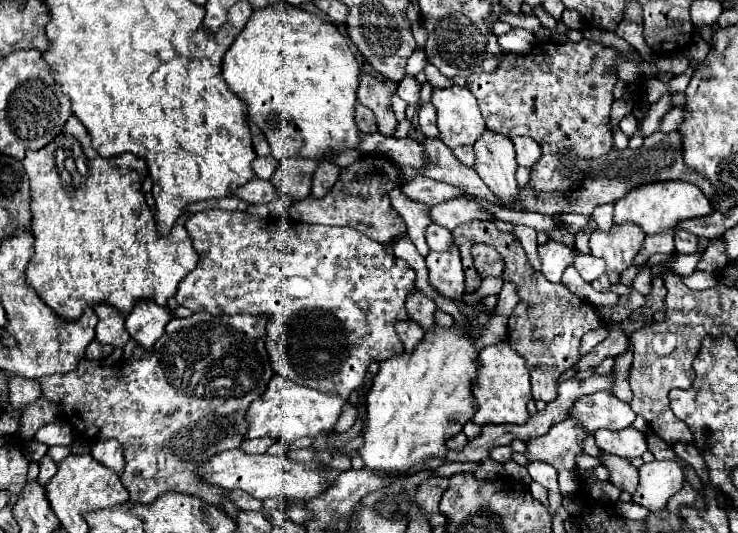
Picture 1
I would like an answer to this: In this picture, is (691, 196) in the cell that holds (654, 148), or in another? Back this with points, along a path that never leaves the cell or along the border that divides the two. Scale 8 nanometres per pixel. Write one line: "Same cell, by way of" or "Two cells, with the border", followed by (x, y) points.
Two cells, with the border (624, 199), (624, 196), (627, 196), (631, 191), (644, 187), (646, 184), (675, 182), (676, 180), (691, 182), (699, 186), (701, 191), (710, 198)

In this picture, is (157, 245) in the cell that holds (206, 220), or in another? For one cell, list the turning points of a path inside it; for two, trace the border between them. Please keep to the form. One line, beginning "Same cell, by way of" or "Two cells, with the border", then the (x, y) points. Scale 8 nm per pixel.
Two cells, with the border (175, 297), (178, 291), (178, 284), (196, 268), (199, 260), (198, 252), (196, 252), (185, 227), (186, 220), (191, 216), (191, 213)

